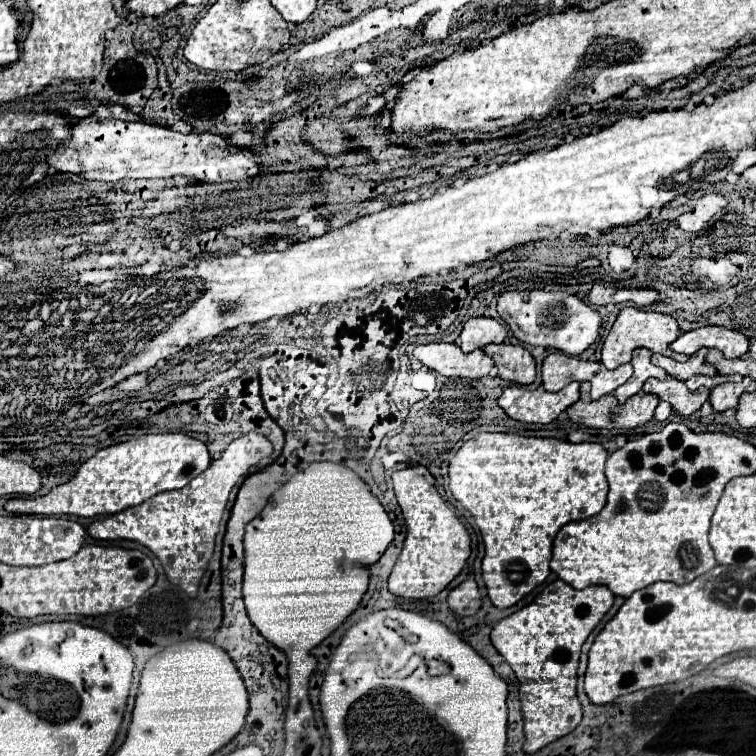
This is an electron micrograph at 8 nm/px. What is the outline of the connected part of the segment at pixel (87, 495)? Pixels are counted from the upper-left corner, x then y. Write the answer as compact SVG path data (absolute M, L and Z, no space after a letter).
M145 434L135 440L127 440L109 448L99 450L93 458L81 464L79 472L67 484L53 488L49 494L39 498L17 496L5 502L9 514L35 514L35 516L101 516L117 514L125 508L137 506L151 496L183 488L195 476L199 476L211 464L207 446L187 434Z

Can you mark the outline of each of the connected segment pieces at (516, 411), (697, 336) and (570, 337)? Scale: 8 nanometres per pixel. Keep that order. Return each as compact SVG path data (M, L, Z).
M579 382L567 384L559 392L547 392L543 388L525 390L509 386L499 398L499 406L513 420L527 424L551 424L557 416L579 400Z
M705 326L691 332L683 332L673 344L673 352L683 352L687 356L695 354L699 348L715 348L725 354L725 358L741 358L749 350L749 340L745 334L723 328L723 326Z
M513 290L499 296L499 316L511 326L513 334L531 346L543 346L561 350L565 354L585 352L599 336L601 316L581 298L569 292L545 292L545 290Z

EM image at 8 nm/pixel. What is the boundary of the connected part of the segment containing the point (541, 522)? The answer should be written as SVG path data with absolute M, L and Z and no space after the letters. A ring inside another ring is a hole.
M477 434L467 440L449 462L453 496L467 508L481 530L485 542L483 580L491 602L509 608L527 596L549 576L553 538L559 528L581 518L599 514L607 502L605 478L607 452L601 444L571 444L555 438L527 438L519 434Z

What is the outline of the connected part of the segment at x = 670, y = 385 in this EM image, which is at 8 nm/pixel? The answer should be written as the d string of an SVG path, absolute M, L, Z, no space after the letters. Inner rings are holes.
M667 376L665 380L649 378L643 384L643 392L659 396L659 400L669 402L673 406L673 410L677 410L683 416L689 416L695 410L699 410L703 406L703 402L709 398L709 390L707 388L699 388L695 392L689 392L685 382L675 380L671 376Z

